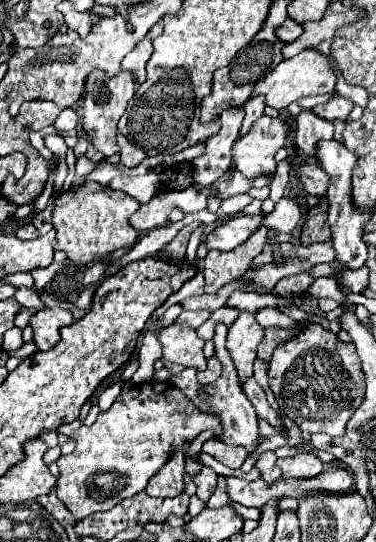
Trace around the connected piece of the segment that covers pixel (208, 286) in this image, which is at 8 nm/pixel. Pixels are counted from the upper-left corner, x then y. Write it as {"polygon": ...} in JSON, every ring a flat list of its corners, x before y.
{"polygon":[[257,229,257,235,251,235,241,247,233,251,209,251,203,259,203,275,205,275,205,293,215,293,225,283,241,277,251,261,263,251,267,243,267,229]]}

